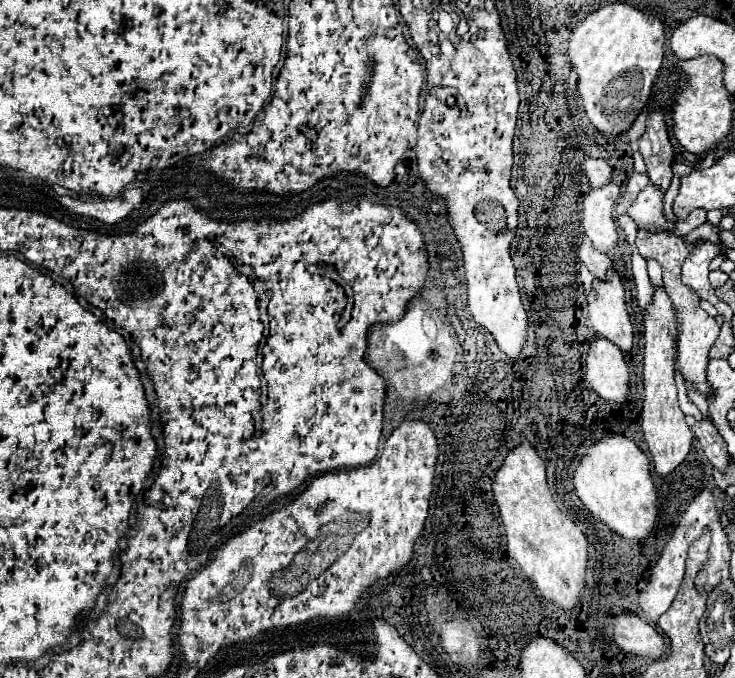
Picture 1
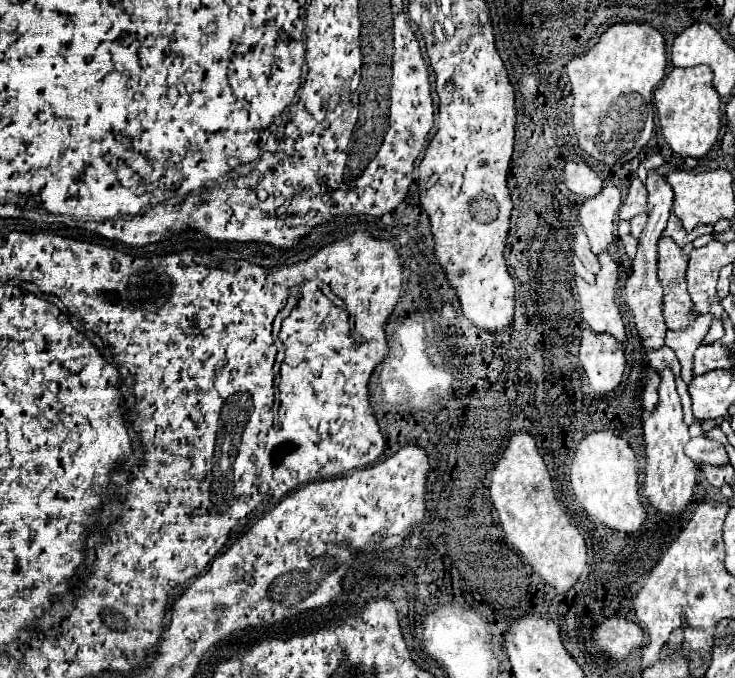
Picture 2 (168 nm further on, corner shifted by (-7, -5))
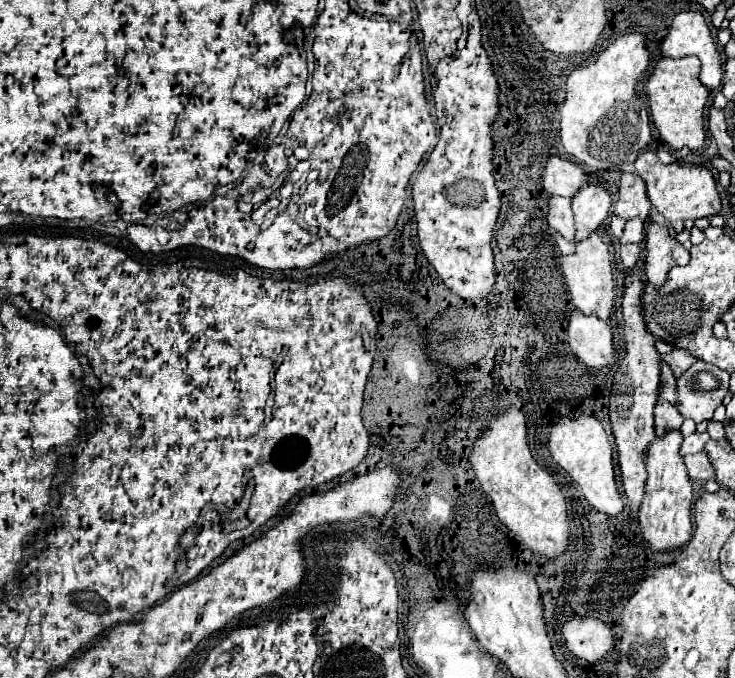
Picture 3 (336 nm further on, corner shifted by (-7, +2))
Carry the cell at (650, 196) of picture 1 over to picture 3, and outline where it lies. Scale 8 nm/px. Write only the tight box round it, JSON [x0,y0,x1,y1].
[619,217,643,245]

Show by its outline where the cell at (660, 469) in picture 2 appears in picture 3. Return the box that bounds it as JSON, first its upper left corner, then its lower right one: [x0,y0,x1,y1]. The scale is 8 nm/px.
[639,431,693,553]

